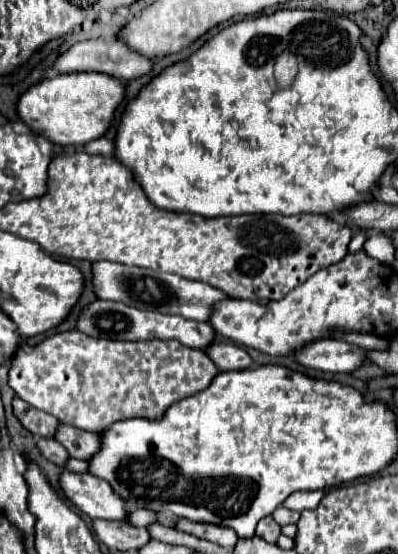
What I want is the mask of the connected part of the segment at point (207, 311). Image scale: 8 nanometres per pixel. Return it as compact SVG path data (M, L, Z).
M97 261L93 263L91 269L93 269L93 289L99 299L123 301L125 305L133 305L137 309L181 315L185 319L195 319L195 321L207 321L211 315L211 307L217 301L225 299L225 295L219 289L199 281L183 279L173 273L161 273L153 269L141 269L111 261Z

